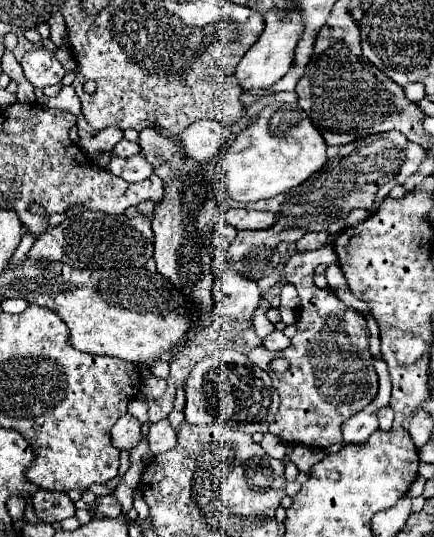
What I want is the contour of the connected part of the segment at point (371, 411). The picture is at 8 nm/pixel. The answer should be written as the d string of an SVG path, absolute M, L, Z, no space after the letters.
M376 360L374 362L378 380L380 380L380 388L376 398L358 414L354 414L350 420L346 420L342 424L342 434L344 434L344 444L362 444L372 432L378 430L378 412L382 408L386 408L390 404L390 374L386 368L384 360Z

